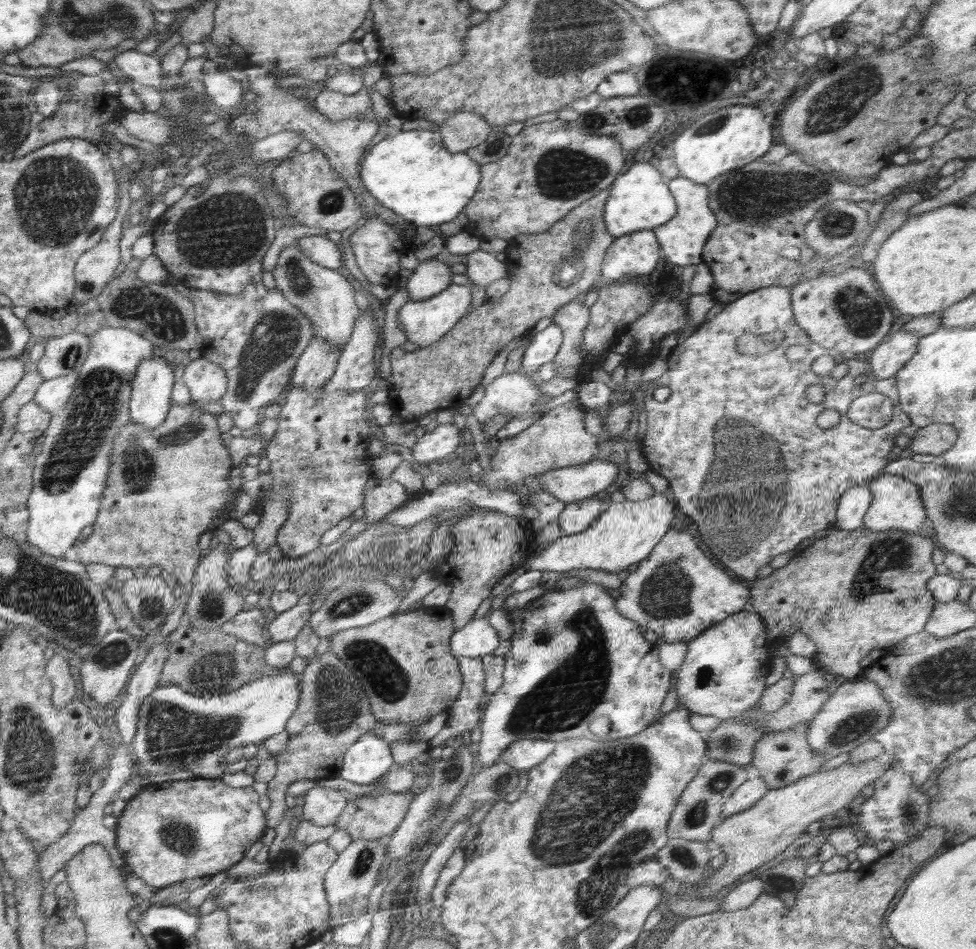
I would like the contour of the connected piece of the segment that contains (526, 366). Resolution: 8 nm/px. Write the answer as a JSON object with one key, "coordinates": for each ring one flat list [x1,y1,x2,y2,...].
{"coordinates":[[551,323,544,330,538,332,526,343,526,350,521,362,520,371,531,376,538,386,544,386,536,371,545,362,550,362,557,355,561,342,563,341,563,330,556,323]]}

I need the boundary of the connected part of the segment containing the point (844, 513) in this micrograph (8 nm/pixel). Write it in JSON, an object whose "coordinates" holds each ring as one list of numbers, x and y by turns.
{"coordinates":[[859,484,848,489,839,500,834,526,840,530,856,530,863,525,863,518,872,502,868,484]]}

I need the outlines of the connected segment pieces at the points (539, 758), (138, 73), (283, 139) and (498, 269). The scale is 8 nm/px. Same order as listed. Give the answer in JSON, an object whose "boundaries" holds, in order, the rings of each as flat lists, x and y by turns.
{"boundaries":[[[522,739,510,744,499,761,524,773,552,755,555,747,556,743,551,740]],[[129,49,113,59,114,67,124,76,137,82,144,82,146,86,153,86,162,90,161,59,151,54,140,53,136,49]],[[285,131,253,141,250,150,253,152,253,158,258,161,273,161,287,158,288,154,296,150,303,140,302,134]],[[476,250,467,254,466,277,476,287,488,287,496,280,508,277,507,262,496,259,496,252]]]}

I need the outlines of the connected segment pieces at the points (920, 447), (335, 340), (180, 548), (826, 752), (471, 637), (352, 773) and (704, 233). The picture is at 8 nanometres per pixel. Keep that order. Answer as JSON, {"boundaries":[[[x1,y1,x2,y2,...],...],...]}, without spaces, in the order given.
{"boundaries":[[[932,423,919,428,910,439,910,450,916,454,939,455,951,449,958,431,949,424]],[[296,239,290,247,286,247,280,253,273,270,275,288,280,288,290,304,297,305,305,316,312,320,315,337,324,338,329,341,329,344,339,346,341,350,344,350,360,314,354,302,354,290,350,292,348,280,338,274,337,270,324,268,310,260,297,244,300,239]],[[174,403,168,418,156,428,149,429,130,422,130,428,126,428,126,432,118,436,118,444,114,444,114,472,110,472,106,500,101,502,102,516,97,515,92,533,74,543,65,558,77,559,84,564,94,562,131,569,159,566,174,574,177,584,184,587,184,594,189,594,193,588,194,568,203,551,198,548,198,538,236,498,230,487,234,462,223,440,218,440,218,431,216,415,208,414,203,408,201,411,194,404]],[[847,681,835,690,818,714,808,723,808,745,814,753,824,756,826,761,850,753,882,730,887,722,890,722,891,712,891,706,874,681]],[[487,617,480,620,472,618,451,637,449,646,452,655,482,658,494,653,501,640,486,619]],[[367,732,346,752,339,775,356,784,372,784,394,766,389,742]],[[674,178,668,184,670,193,677,205,677,212,666,224,653,228,660,247,660,258,666,258,672,265,686,267,703,262,703,246,717,222,708,206,708,188,706,185,694,184,686,178]]]}

